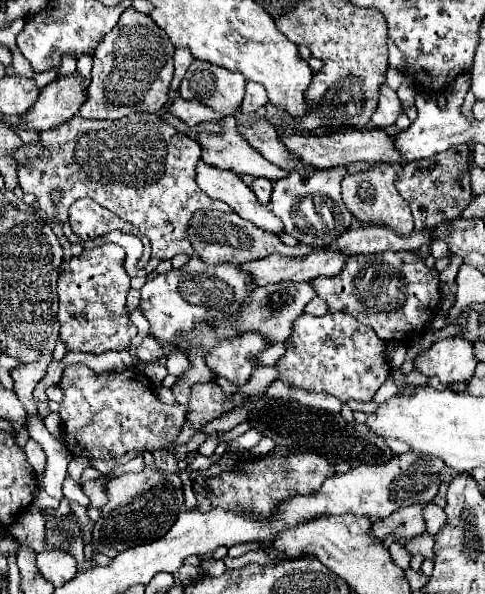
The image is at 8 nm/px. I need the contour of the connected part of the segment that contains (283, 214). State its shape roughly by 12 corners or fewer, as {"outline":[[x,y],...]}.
{"outline":[[374,163],[290,173],[274,183],[270,209],[308,247],[350,229],[340,197],[350,171]]}

